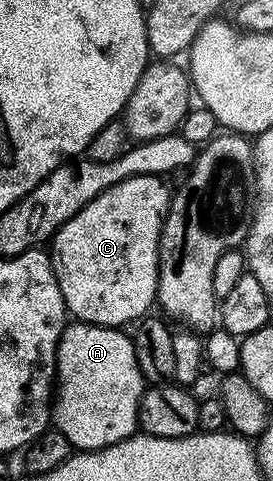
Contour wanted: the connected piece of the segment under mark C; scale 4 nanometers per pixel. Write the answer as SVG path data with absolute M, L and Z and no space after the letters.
M148 175L124 179L120 183L108 187L100 195L96 195L96 199L92 199L92 203L88 203L79 213L72 215L72 219L68 219L68 223L61 225L57 233L54 234L48 245L50 266L54 268L56 283L60 287L60 295L64 295L66 312L71 318L85 321L87 325L126 327L126 324L129 326L131 323L137 322L155 308L158 295L158 244L162 238L162 223L166 219L166 212L170 210L172 196L171 186L166 186L164 182L162 177L149 177Z

